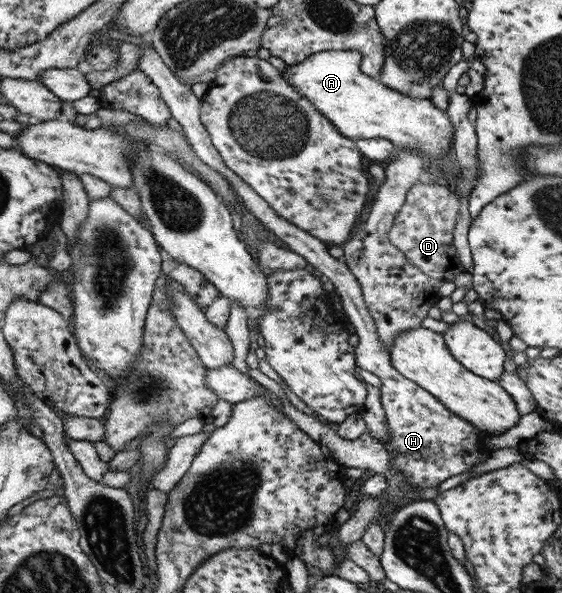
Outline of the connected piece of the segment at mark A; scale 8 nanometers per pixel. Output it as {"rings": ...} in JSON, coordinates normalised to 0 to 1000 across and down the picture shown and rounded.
{"rings":[[[593,84],[562,88],[544,94],[534,106],[512,110],[500,123],[511,142],[544,165],[598,218],[607,229],[625,236],[689,234],[703,251],[742,255],[767,266],[767,277],[786,277],[785,266],[799,253],[806,236],[806,214],[790,185],[776,180],[763,165],[735,165],[717,155],[689,148],[664,130],[641,120],[641,91],[633,84]]]}

